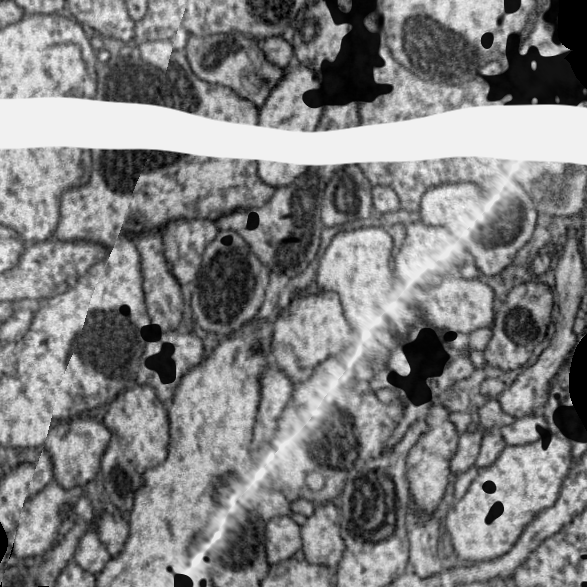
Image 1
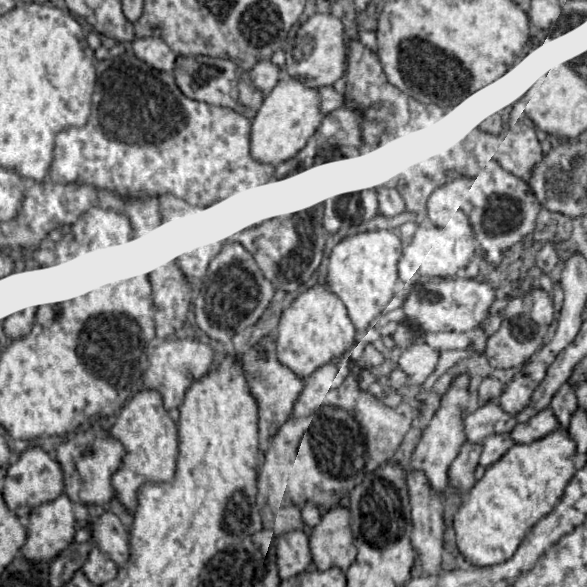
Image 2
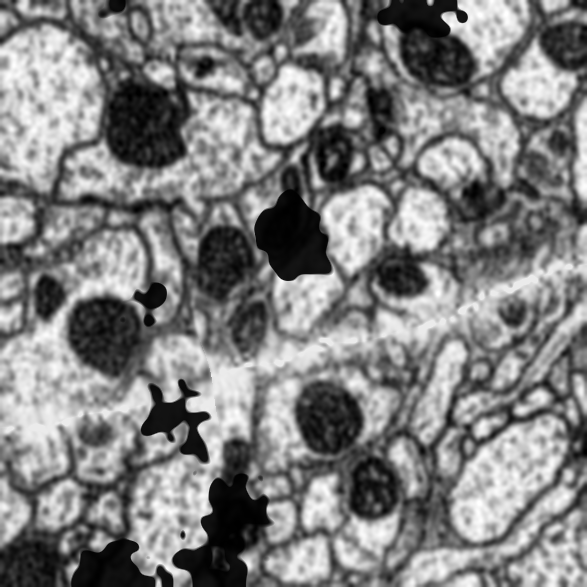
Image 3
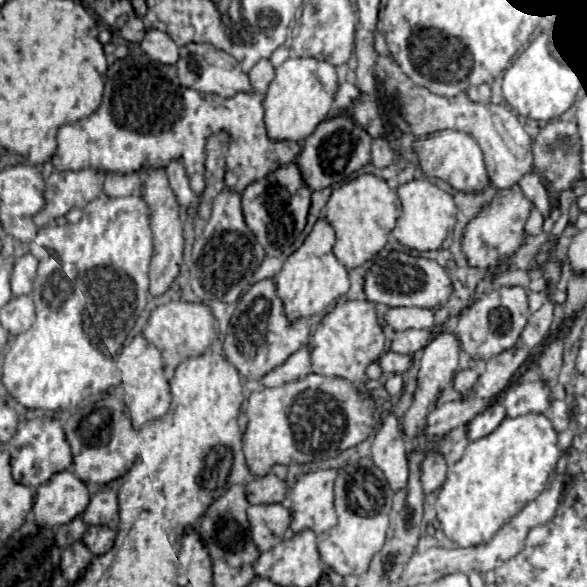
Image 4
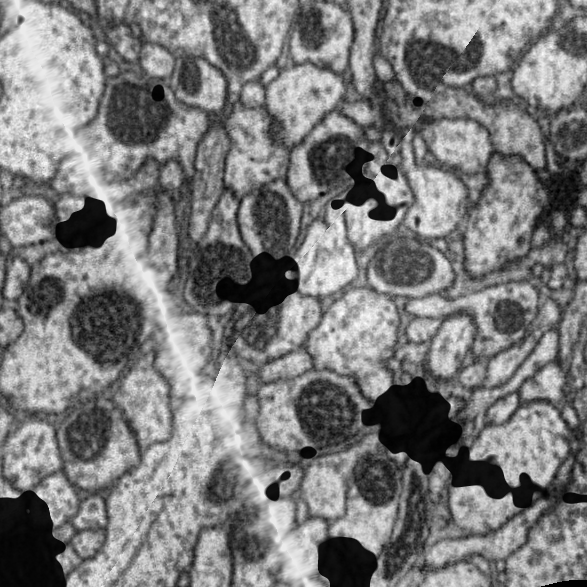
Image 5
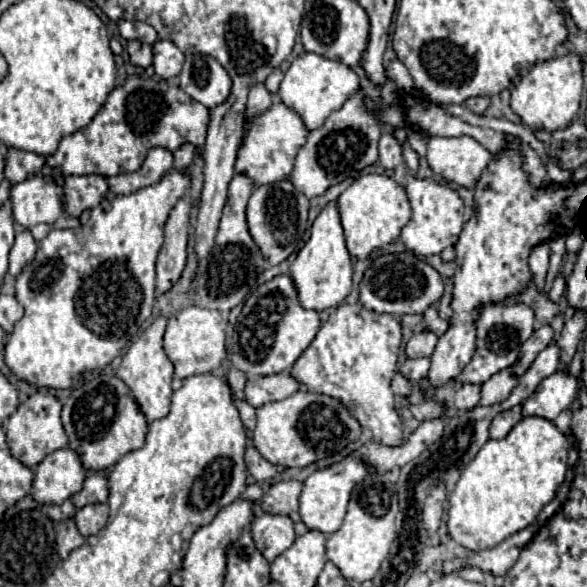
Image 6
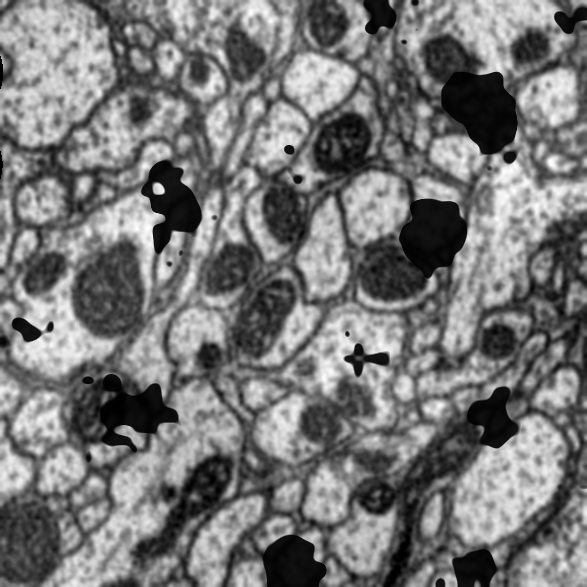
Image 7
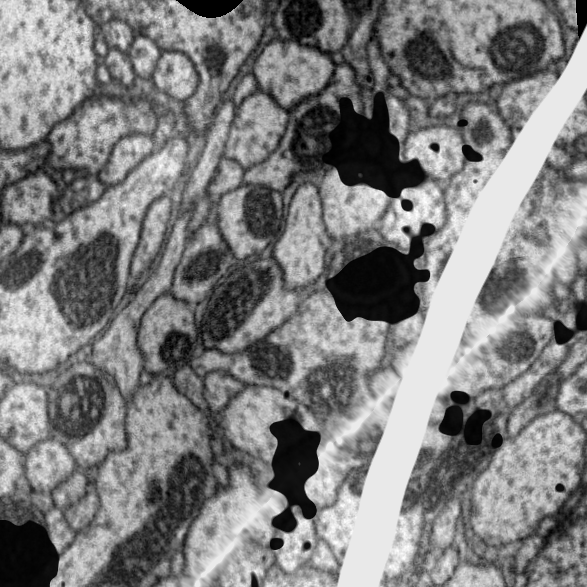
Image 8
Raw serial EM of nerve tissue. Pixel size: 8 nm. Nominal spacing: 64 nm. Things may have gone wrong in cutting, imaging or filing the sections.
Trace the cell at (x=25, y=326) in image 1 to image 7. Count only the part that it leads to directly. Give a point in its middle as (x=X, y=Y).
(x=6, y=314)

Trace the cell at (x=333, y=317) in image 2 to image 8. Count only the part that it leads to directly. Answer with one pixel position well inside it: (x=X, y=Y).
(x=302, y=248)

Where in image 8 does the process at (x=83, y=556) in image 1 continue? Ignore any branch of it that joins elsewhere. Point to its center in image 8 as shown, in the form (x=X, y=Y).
(x=82, y=516)

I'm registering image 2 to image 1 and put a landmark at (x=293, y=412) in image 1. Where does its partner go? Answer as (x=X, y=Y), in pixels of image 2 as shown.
(x=297, y=420)

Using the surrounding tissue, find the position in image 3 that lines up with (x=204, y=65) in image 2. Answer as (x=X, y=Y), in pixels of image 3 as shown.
(x=208, y=57)

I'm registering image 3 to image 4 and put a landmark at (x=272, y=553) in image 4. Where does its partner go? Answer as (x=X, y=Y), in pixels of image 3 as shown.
(x=283, y=548)

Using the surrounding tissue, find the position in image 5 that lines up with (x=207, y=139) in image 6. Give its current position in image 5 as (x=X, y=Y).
(x=196, y=142)

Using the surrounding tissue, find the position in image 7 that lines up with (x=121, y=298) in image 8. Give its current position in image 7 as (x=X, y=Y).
(x=147, y=302)

